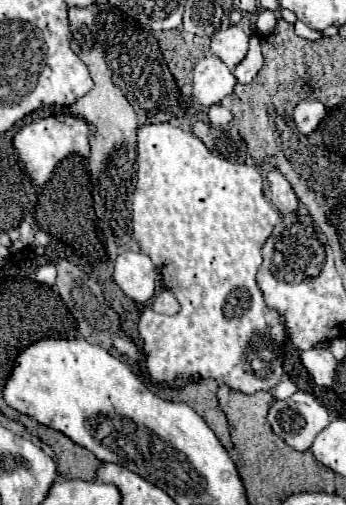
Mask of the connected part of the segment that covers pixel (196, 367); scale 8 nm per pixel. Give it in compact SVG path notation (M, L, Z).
M149 123L149 125L139 125L137 129L137 185L135 185L135 195L133 195L133 237L139 243L139 251L151 257L159 273L163 275L163 283L181 303L181 311L177 315L159 315L153 313L151 309L145 309L139 319L139 335L143 339L143 353L147 355L145 367L151 375L151 379L159 383L171 383L177 375L179 377L191 377L199 375L203 379L215 379L217 383L225 383L227 387L241 391L241 393L255 393L255 391L269 391L273 389L283 375L283 353L281 345L287 339L287 329L285 321L279 317L279 313L271 311L265 307L263 293L255 281L255 273L261 265L261 247L271 235L273 227L279 221L279 211L263 197L263 177L257 167L245 165L245 163L231 163L223 157L213 155L201 139L197 139L193 133L183 131L171 123Z

